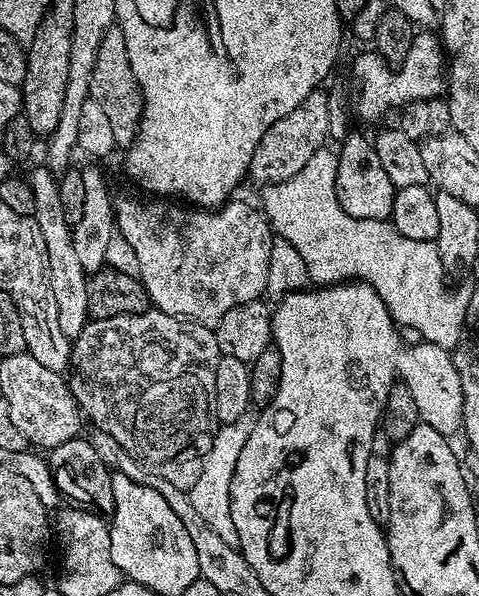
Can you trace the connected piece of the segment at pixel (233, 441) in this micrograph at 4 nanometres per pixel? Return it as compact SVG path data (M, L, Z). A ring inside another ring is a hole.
M249 413L240 416L240 420L223 422L215 429L212 448L204 460L204 468L200 468L200 477L196 484L192 484L188 491L197 514L203 518L217 535L224 540L224 544L237 546L236 524L232 520L232 500L230 489L232 488L232 476L236 472L236 460L240 460L240 452L244 449L244 443L248 436L252 436L254 418Z

